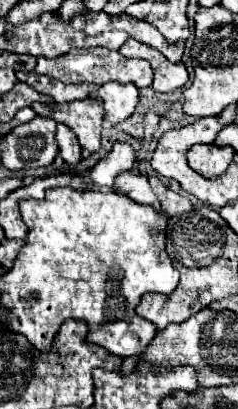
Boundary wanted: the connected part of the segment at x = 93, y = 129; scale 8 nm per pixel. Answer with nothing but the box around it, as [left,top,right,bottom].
[32,99,102,153]

